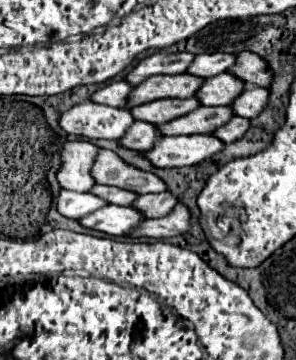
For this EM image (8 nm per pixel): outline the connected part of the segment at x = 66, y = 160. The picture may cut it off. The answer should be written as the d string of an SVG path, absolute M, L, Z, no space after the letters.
M88 140L66 142L60 150L60 168L56 172L60 188L88 192L94 186L94 180L90 180L90 166L98 150L100 148L96 148Z

